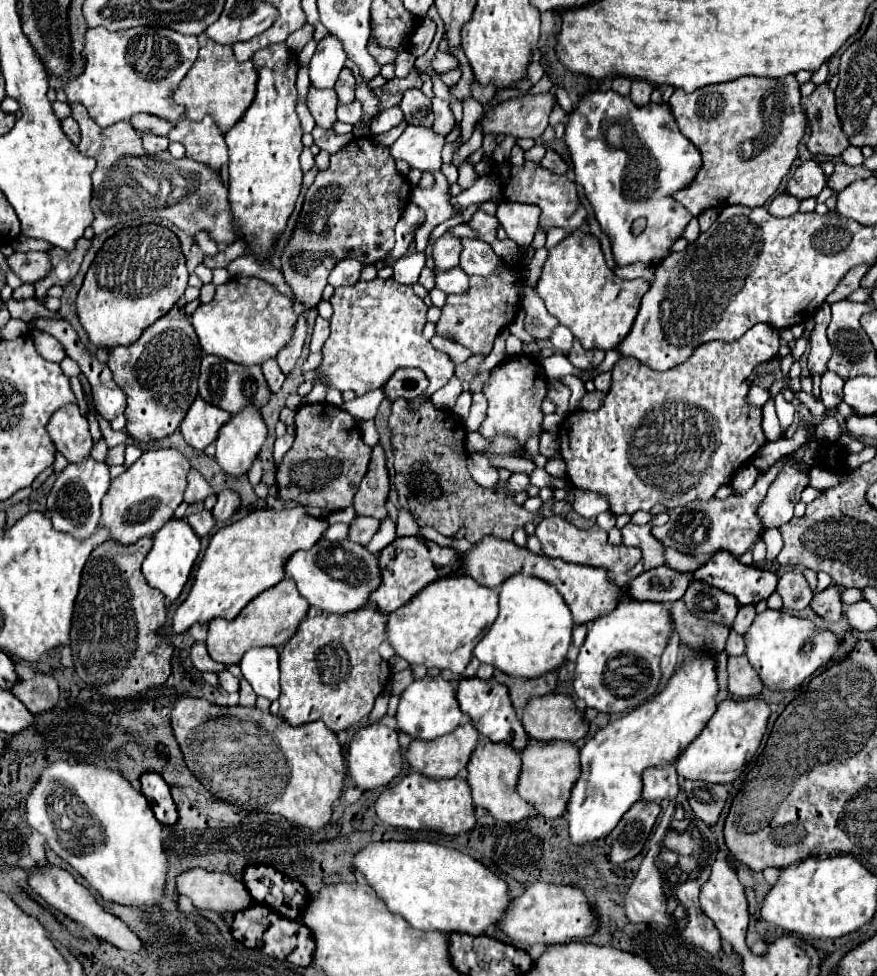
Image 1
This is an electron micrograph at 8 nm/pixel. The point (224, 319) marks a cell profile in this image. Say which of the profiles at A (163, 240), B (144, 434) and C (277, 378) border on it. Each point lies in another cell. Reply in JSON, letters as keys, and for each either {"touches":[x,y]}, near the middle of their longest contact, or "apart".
{"A":"apart","B":{"touches":[196,334]},"C":{"touches":[268,359]}}

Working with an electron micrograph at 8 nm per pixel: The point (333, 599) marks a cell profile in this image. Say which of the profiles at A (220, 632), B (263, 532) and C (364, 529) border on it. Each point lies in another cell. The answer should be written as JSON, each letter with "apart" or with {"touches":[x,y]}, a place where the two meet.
{"A":{"touches":[297,590]},"B":{"touches":[296,552]},"C":{"touches":[355,542]}}

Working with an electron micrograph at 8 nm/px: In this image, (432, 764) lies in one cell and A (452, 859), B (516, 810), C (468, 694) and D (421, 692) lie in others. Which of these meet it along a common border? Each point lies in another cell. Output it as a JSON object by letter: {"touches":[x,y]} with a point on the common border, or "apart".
{"A":"apart","B":{"touches":[471,753]},"C":{"touches":[475,727]},"D":{"touches":[442,736]}}

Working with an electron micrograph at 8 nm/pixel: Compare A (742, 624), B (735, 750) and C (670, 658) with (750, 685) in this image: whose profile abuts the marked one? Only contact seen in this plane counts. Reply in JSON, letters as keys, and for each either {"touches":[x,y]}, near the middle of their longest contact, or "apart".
{"A":"apart","B":{"touches":[742,698]},"C":"apart"}

